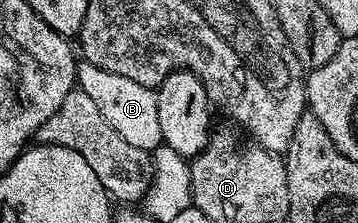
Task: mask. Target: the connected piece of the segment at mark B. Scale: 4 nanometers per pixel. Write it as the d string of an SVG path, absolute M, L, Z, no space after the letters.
M84 59L76 64L76 84L93 100L107 123L133 147L152 153L163 143L160 121L157 118L157 93L154 88L140 85L117 73L109 73Z

